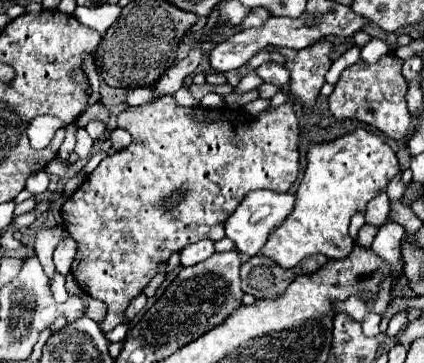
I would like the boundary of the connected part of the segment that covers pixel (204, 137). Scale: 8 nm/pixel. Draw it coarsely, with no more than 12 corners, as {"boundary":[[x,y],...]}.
{"boundary":[[292,104],[196,126],[122,110],[132,144],[62,206],[110,332],[158,262],[288,192]]}

